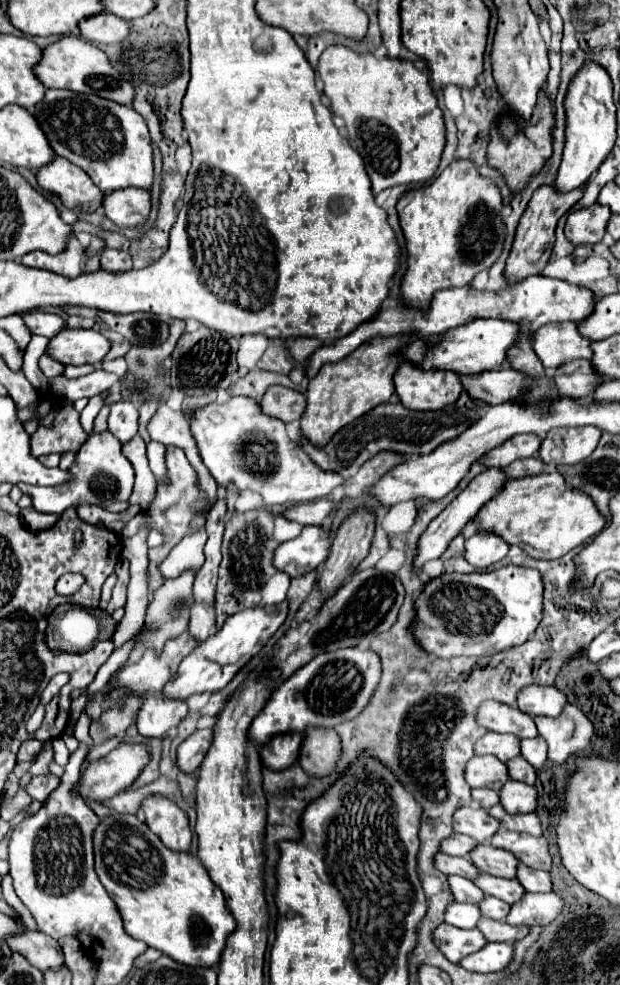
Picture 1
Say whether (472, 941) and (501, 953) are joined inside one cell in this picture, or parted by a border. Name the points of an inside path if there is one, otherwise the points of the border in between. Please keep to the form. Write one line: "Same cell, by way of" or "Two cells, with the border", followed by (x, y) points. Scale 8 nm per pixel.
Two cells, with the border (460, 963), (463, 958), (478, 952), (488, 943)

